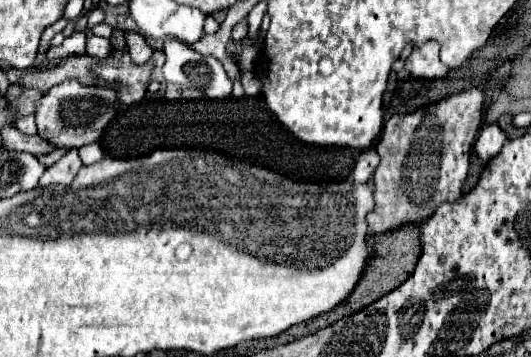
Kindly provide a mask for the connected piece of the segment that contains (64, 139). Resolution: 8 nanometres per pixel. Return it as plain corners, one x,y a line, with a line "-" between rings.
64,80
62,84
52,86
36,104
36,128
38,134
50,144
54,146
54,150
58,148
82,148
84,144
90,142
98,142
102,130
106,128
106,124
114,118
116,110
120,108
120,102
116,100
116,92
112,88
104,88
104,86
82,86
78,80

